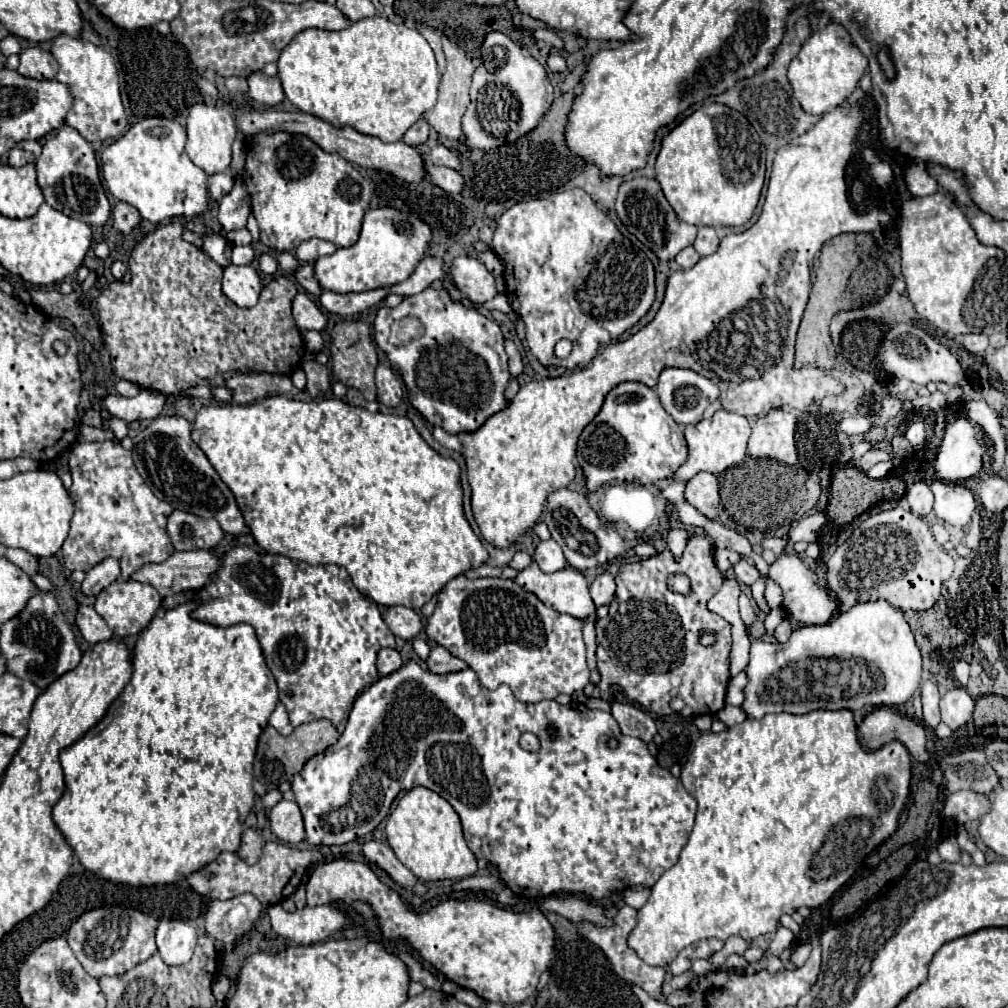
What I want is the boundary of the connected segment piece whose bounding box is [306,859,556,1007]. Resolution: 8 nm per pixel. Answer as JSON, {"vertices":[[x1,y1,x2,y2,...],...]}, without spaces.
{"vertices":[[336,859,318,865,306,883,306,899,310,907,334,901,368,901,376,911,386,939,408,939,410,945,450,981,478,993,482,999,506,1007,532,997,538,977,554,959,554,929,540,909,514,913,488,901,448,899,418,915,408,911,398,893,386,887,366,863,358,861]]}

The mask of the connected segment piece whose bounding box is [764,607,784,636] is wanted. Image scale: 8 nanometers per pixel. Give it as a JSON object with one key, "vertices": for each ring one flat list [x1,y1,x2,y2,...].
{"vertices":[[781,607,772,608,770,615,766,617,764,622,767,635,773,636,775,628,781,623,783,617]]}

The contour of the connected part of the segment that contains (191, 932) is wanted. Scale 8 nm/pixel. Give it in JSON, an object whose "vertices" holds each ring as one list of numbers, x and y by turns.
{"vertices":[[162,919,156,929,156,945,166,965,184,965,190,961,196,945,196,929,186,921]]}

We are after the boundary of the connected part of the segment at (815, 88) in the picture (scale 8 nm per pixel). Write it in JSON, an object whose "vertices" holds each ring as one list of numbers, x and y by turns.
{"vertices":[[830,23,822,31,814,31,806,39,800,53,790,63,788,79,804,111,812,115,824,115,828,109,838,107,850,97,860,77,864,75,866,67,868,67,868,59,852,45,846,29,840,29,840,25]]}

